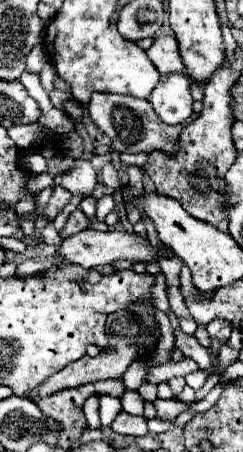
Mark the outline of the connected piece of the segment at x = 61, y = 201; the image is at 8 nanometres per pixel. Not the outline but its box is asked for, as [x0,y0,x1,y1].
[45,185,71,221]

